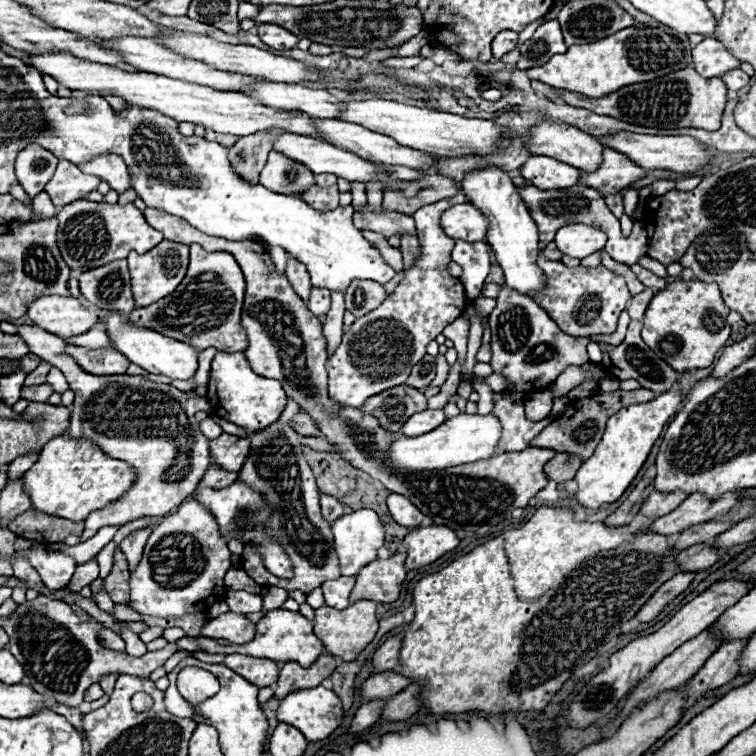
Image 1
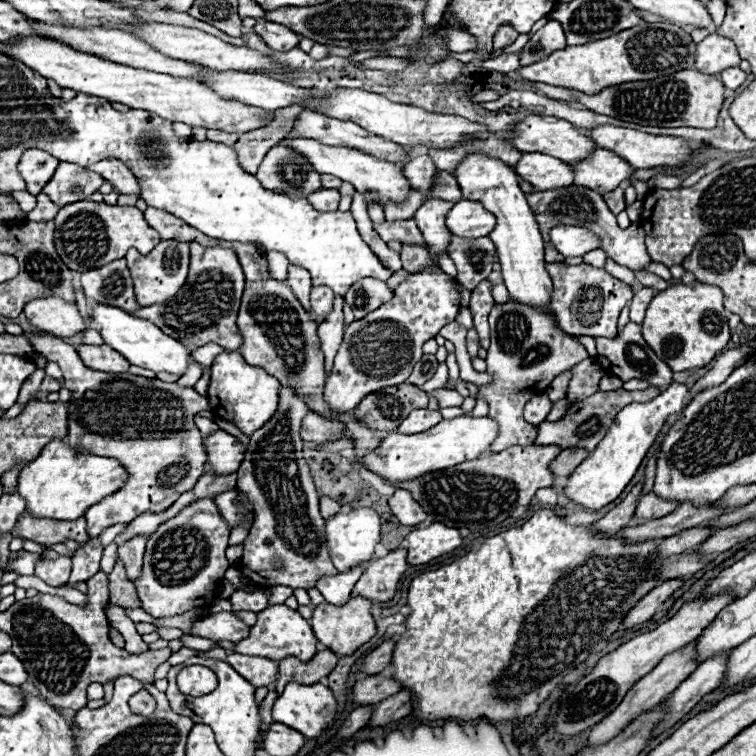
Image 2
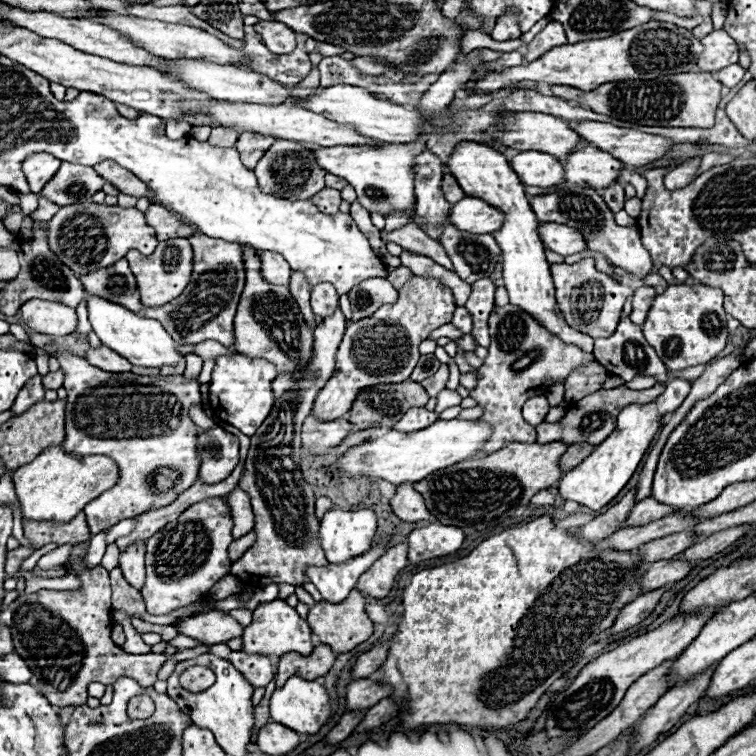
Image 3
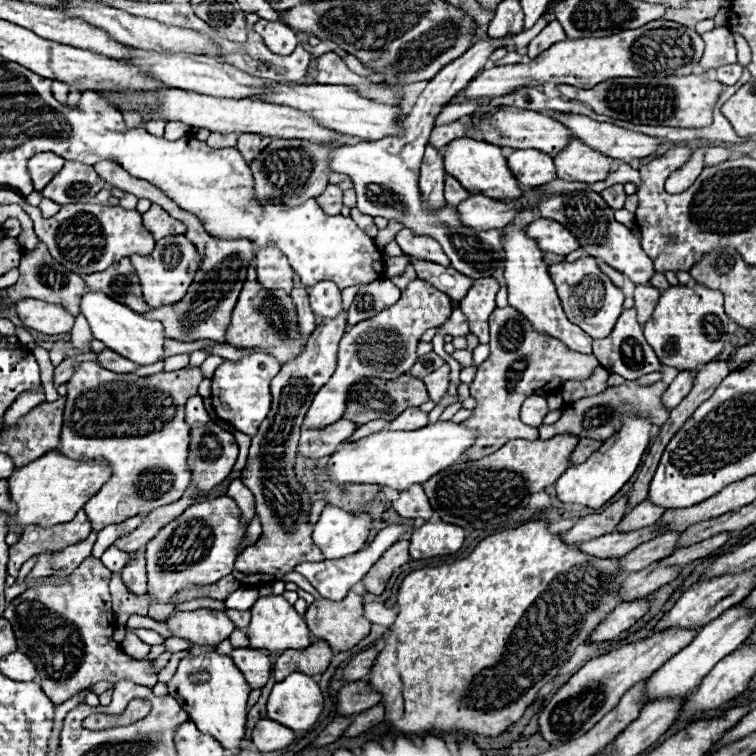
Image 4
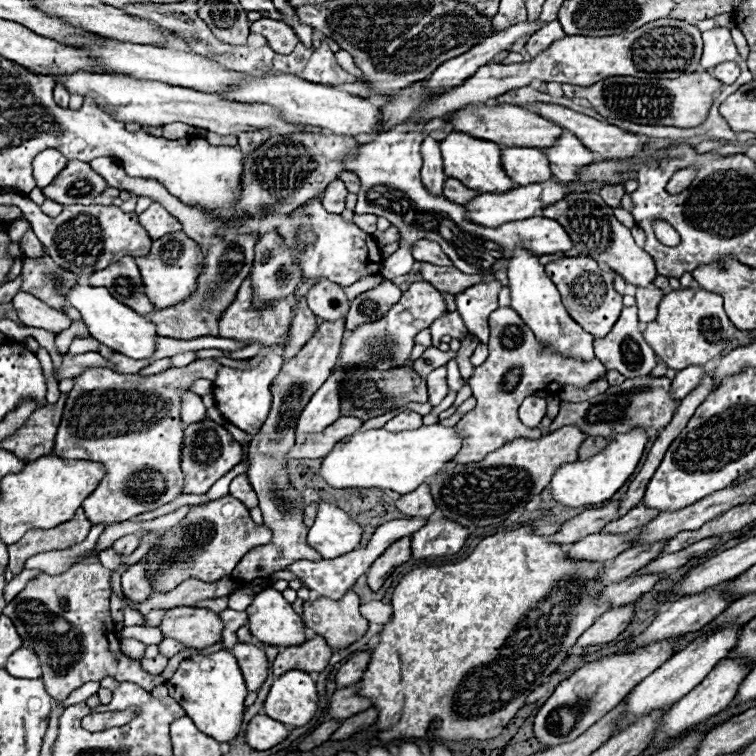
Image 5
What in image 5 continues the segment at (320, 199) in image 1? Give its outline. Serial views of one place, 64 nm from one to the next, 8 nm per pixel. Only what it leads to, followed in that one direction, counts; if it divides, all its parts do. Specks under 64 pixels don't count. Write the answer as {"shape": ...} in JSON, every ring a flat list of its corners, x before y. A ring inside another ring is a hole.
{"shape":[[334,180,334,182,326,188,326,194,324,194,324,198,322,198,322,204,324,204,324,208,326,208,328,212,340,214,340,212,346,208,346,204,344,204,346,196,348,196,348,190,346,190,344,182,342,182,342,180]]}

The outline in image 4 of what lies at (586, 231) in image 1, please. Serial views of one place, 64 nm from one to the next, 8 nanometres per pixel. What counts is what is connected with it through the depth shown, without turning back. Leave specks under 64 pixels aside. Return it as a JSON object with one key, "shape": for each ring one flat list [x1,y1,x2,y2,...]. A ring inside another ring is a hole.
{"shape":[[538,218,526,226,526,236,532,236,532,240,538,242,538,248,542,252,554,252,554,254,570,254,578,250,578,240,560,224,554,220]]}

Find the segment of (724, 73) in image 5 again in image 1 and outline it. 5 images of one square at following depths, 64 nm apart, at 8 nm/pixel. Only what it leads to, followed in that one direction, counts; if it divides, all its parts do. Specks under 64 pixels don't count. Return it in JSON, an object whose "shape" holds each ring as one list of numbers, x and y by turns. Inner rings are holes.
{"shape":[[736,68,736,70,726,72,726,74,722,76,722,80,726,82,728,90,740,90,742,86,746,86,746,84,748,84,750,76,748,76,748,74,744,74,740,68]]}

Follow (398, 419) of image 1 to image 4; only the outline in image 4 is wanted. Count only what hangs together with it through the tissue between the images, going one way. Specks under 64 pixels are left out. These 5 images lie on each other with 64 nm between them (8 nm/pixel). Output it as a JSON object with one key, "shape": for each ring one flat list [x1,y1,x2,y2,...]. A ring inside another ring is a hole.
{"shape":[[402,374,396,380,382,380,382,378,366,378,356,382,348,396,346,396,346,412,344,418,354,420,356,424,366,424,370,420,378,420,378,418,386,418,386,420,394,420,402,410,412,408,412,406,420,406,424,402,428,402,428,392,422,380,414,378,412,374]]}

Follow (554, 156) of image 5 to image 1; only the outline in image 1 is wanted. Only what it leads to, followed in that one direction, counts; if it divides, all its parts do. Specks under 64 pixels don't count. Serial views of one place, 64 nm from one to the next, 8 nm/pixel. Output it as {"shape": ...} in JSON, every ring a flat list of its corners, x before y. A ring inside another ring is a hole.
{"shape":[[604,148,602,150,602,164,594,172,580,170,580,184,588,188,596,188,600,194,614,194,638,178,646,174,644,168,636,166,632,160,624,158,624,154]]}

